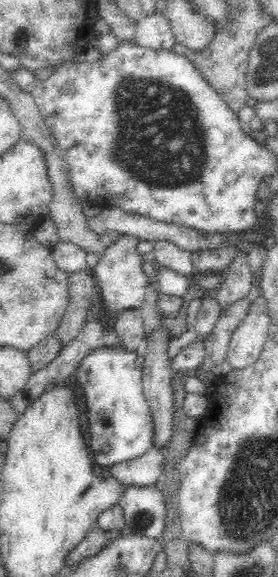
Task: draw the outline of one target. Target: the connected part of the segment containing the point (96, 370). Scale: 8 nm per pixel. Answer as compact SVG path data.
M114 346L91 351L74 373L86 398L91 460L101 468L131 461L154 447L155 427L143 394L142 367L142 357Z

